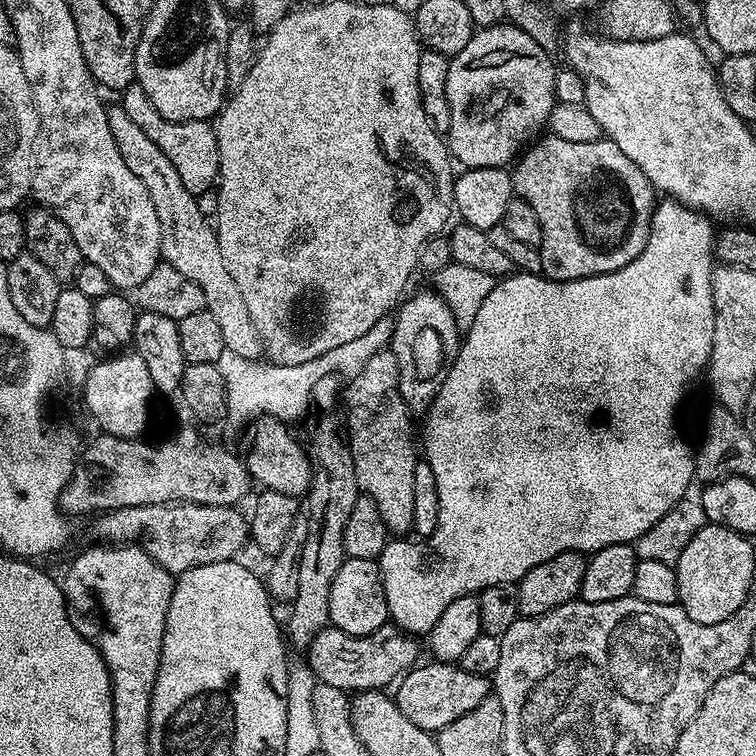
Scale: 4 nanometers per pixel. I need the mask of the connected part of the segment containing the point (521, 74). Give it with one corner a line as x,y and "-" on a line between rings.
511,22
490,24
473,31
470,42
449,59
446,98
450,102
450,130
446,134
446,143
451,159
457,165
462,164
460,166
465,169
511,165
537,135
535,132
547,125
550,110
558,103
555,96
558,68
552,65
547,50
539,42
531,31
518,28

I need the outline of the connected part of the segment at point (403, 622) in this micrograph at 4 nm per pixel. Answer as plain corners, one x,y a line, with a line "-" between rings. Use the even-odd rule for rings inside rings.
664,198
657,203
652,212
650,236
646,238
646,246
642,246
642,254
638,254
638,258
634,258
634,262
622,266
622,270
614,270
601,276
587,276
581,280
549,280
543,274
517,271
515,274
497,279
493,283
490,294
486,294
486,302
482,302
474,322
463,333
458,354
452,358
452,365
446,374
446,382
442,382
430,410
422,420
422,423
424,423
422,456
423,459
428,461
430,470
434,470
434,480
438,482
438,526
434,526
434,534
416,542
420,544
411,544
410,541
404,540
408,538
389,539
388,545
385,546
384,553
380,555
378,561
382,582
386,590
388,615
391,623
395,624
401,632
407,632
417,638
423,637
434,626
434,622
438,622
438,618
442,618
442,610
446,610
446,606
450,606
450,602
454,602
454,598
479,594
483,588
489,588
490,586
516,584
531,568
563,552
591,554
602,550
606,546
632,544
639,536
646,534
646,530
650,530
650,526
654,526
654,522
658,522
658,518
662,518
662,514
666,514
666,510
670,510
670,506
674,506
678,501
689,495
688,487
694,484
696,474
696,457
693,445
688,445
687,438
680,436
680,424
676,421
676,415
680,412
680,403
684,400
684,391
691,386
692,379
699,372
701,375
705,371
708,356
712,353
714,318
716,317
714,314
714,298
712,297
712,270
714,267
714,227
712,228
712,224
713,221
709,217
702,212
697,212
695,208
688,208
684,204
679,204
677,200

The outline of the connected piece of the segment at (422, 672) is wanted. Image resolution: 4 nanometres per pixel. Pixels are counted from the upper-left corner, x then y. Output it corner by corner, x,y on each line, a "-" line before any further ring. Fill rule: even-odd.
456,662
431,663
421,663
399,677
395,685
397,688
394,699
402,714
406,714
406,718
410,718
414,726
435,734
450,726
454,718
462,718
462,714
470,714
470,710
474,710
478,702
487,698
490,694
490,680
489,677
462,670

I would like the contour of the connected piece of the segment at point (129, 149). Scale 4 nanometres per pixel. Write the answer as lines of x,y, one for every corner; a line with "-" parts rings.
123,106
109,107
108,121
110,134
114,134
114,142
118,146
118,154
122,154
122,162
130,166
133,174
142,178
142,186
150,194
150,202
154,202
154,211
158,213
160,227
160,255
163,263
174,266
185,278
190,278
202,289
206,298
206,310
214,314
218,327
222,330
222,342
225,348
234,350
234,354
242,354
242,358
259,361
262,356
262,345
258,338
258,330
254,330
254,322
250,322
250,314
246,310
246,302
238,291
234,278
230,278
230,270
226,270
222,262
222,250
218,250
218,238
213,221
198,210
197,197
182,186
182,178
178,178
178,170
170,163
170,158
150,142
146,130
140,129
130,114
126,114

